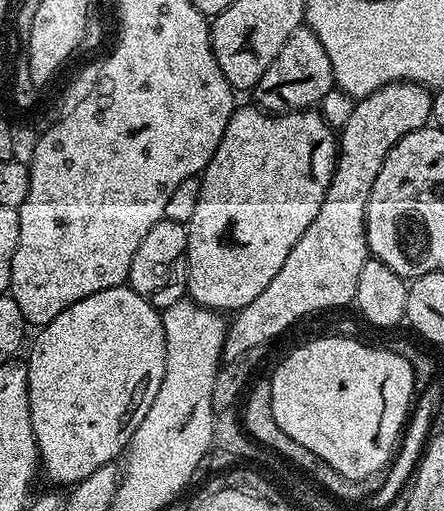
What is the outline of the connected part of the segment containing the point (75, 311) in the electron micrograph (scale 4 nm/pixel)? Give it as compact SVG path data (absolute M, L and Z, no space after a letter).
M125 284L106 288L102 292L94 292L94 296L86 296L78 300L78 304L70 304L54 320L39 327L36 343L26 357L28 368L28 395L30 396L30 416L34 424L34 436L40 449L40 461L43 473L48 473L52 482L81 482L90 472L98 472L107 462L116 462L128 449L128 442L134 436L138 424L142 424L142 416L150 412L150 404L154 404L154 396L158 396L158 388L162 384L162 376L166 368L166 344L164 343L164 320L161 311L152 307L151 301L145 295L134 292L132 287Z

